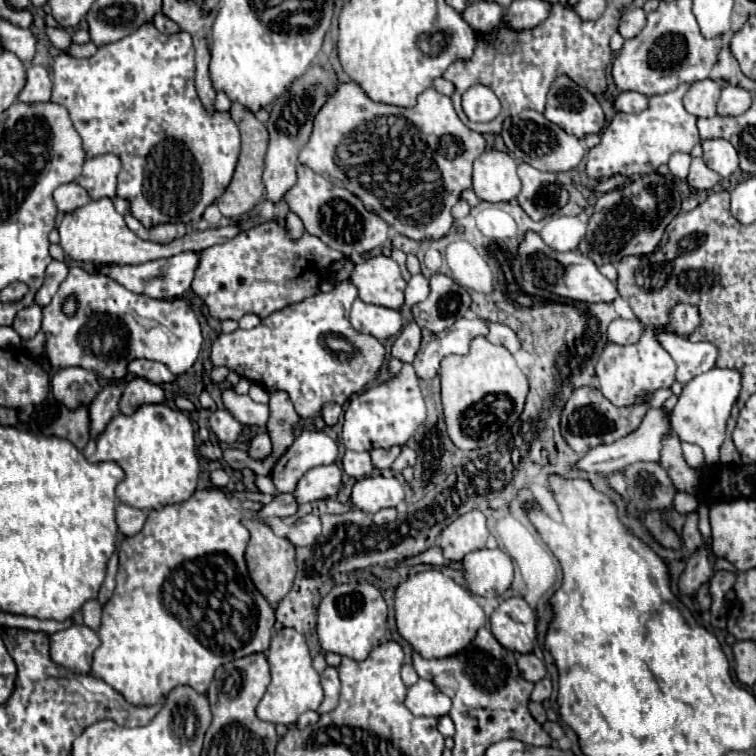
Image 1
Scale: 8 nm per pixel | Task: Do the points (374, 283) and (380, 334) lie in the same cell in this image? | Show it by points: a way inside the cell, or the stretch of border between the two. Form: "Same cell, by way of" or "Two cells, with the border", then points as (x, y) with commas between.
Two cells, with the border (358, 297), (367, 304), (376, 304), (377, 306), (384, 306), (385, 308), (392, 308), (393, 310), (403, 310)

